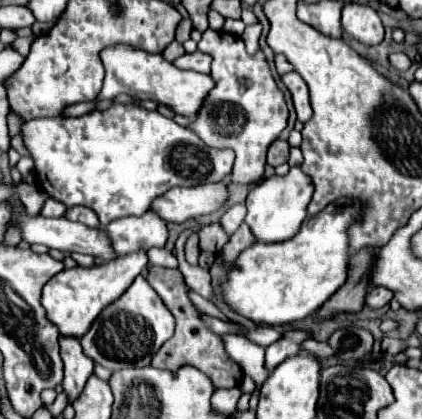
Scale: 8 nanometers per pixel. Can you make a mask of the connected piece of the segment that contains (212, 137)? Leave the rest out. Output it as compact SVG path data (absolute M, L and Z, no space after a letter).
M206 29L198 43L198 49L212 55L214 59L210 71L214 87L210 89L204 105L200 107L200 113L196 113L188 129L198 133L198 137L208 147L234 151L236 161L230 173L232 183L256 183L264 175L268 145L278 139L288 121L288 107L284 95L280 93L270 75L264 53L258 51L256 55L248 55L240 37Z

